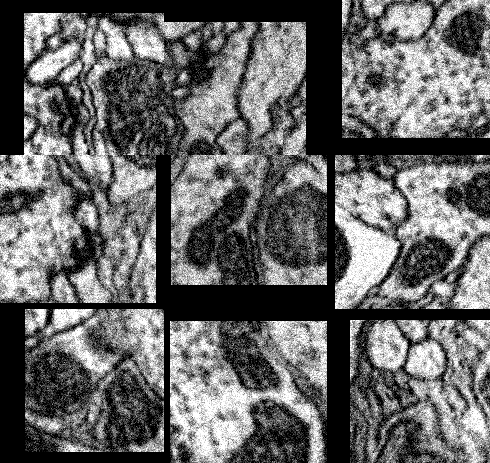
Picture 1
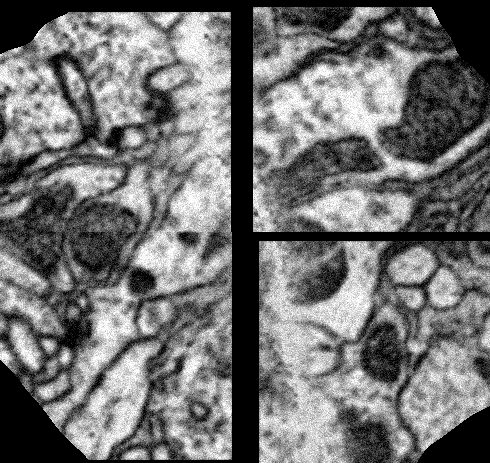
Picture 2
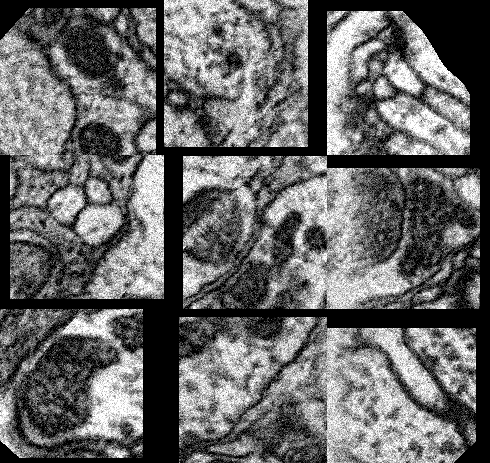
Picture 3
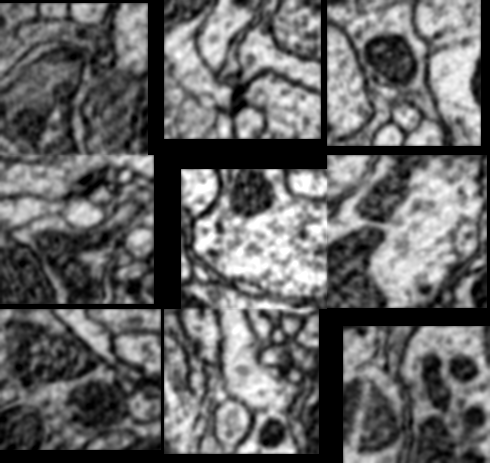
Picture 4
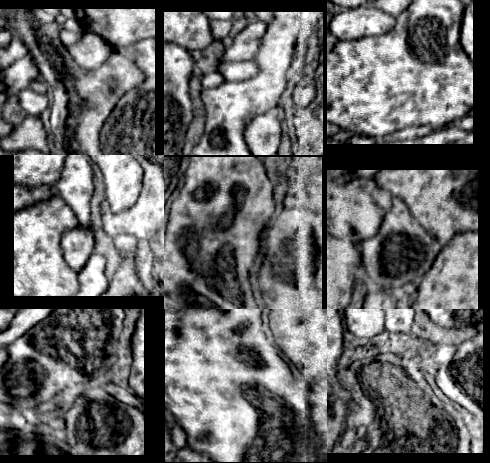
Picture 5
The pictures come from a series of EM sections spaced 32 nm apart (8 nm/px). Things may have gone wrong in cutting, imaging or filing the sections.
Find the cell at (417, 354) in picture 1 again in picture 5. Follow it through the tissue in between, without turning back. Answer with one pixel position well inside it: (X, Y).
(398, 311)

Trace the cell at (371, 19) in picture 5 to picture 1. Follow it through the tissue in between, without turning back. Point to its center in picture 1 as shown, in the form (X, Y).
(407, 21)

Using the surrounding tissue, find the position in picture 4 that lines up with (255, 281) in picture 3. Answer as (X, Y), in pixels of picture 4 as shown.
(435, 438)

